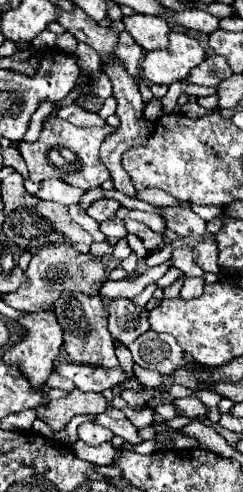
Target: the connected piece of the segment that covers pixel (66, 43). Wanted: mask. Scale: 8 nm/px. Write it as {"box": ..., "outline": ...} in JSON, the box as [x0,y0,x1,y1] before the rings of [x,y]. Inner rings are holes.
{"box":[55,33,77,53],"outline":[[[61,33],[61,35],[57,35],[55,45],[57,45],[59,49],[67,51],[67,53],[75,53],[75,49],[77,49],[77,39],[71,37],[69,33]]]}

